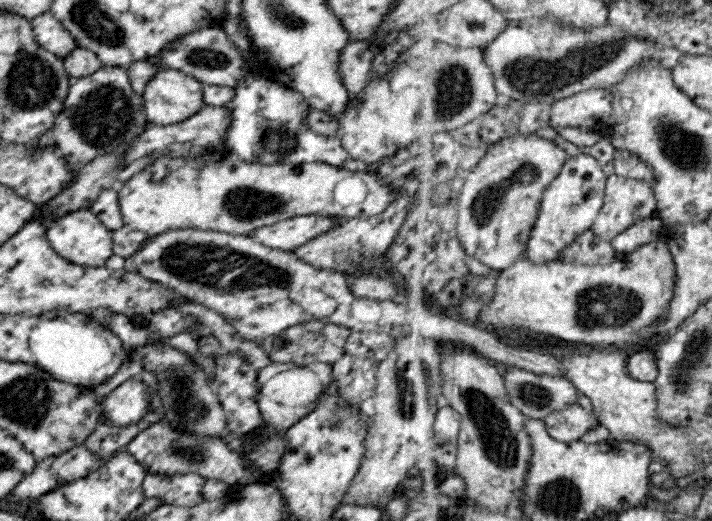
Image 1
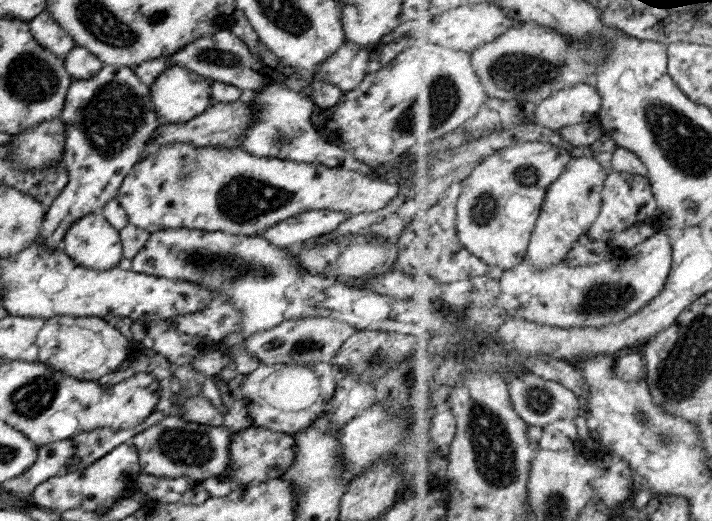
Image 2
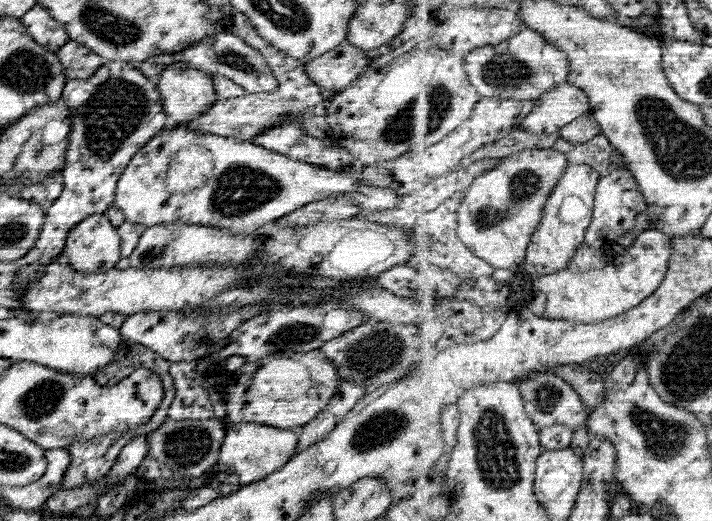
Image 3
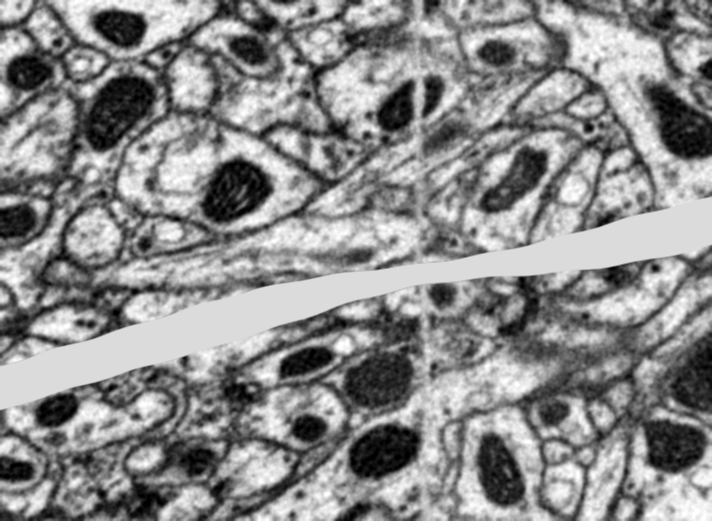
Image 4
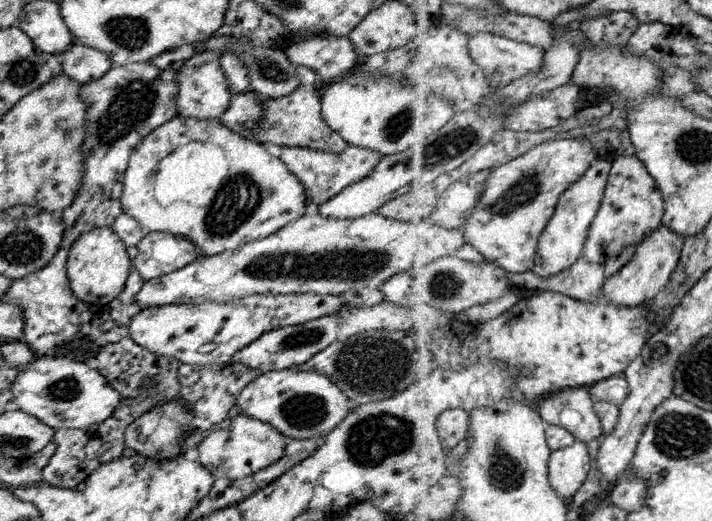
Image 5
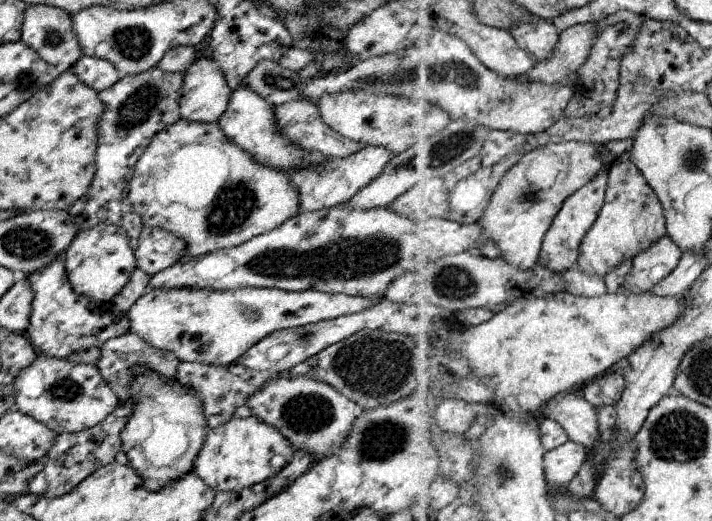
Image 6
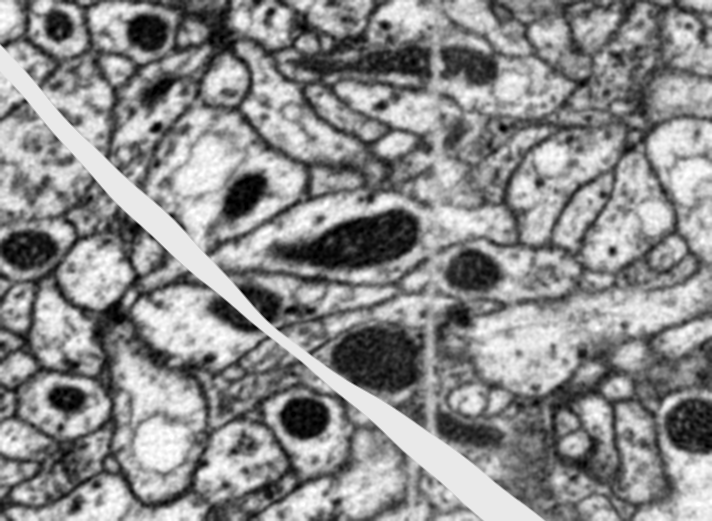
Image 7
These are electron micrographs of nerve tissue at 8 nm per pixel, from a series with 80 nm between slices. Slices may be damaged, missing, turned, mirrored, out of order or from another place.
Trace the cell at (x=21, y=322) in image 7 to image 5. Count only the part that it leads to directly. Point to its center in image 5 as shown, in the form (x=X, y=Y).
(x=4, y=321)

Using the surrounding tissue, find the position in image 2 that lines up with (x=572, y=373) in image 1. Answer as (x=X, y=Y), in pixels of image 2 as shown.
(x=568, y=373)

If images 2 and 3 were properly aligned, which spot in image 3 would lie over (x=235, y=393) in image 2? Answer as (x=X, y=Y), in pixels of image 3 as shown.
(x=227, y=388)

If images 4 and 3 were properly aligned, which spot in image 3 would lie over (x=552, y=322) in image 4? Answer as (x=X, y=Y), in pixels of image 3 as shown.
(x=552, y=304)

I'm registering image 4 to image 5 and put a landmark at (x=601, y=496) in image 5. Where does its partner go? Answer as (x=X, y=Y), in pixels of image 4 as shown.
(x=596, y=508)

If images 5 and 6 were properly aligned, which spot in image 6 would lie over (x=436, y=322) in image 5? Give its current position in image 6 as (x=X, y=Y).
(x=436, y=321)

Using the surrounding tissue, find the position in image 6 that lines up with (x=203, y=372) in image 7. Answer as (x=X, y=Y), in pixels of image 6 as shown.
(x=206, y=369)

